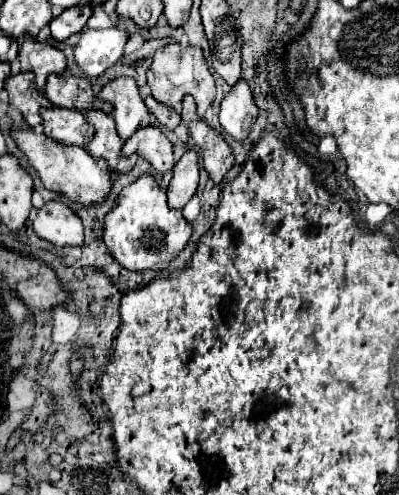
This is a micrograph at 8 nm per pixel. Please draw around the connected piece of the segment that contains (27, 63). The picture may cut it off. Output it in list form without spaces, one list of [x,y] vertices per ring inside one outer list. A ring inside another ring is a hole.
[[[30,36],[24,38],[18,60],[22,72],[32,72],[36,76],[38,92],[44,92],[44,84],[50,74],[62,74],[66,70],[66,58],[58,48],[36,42]]]

